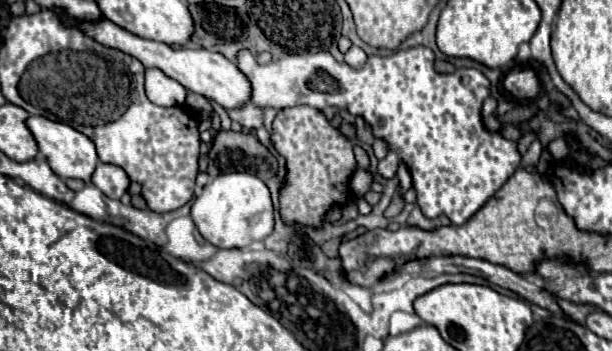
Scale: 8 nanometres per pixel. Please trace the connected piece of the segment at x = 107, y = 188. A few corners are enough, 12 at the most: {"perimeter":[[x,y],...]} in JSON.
{"perimeter":[[99,164],[93,184],[109,198],[129,190],[129,176],[113,164]]}

